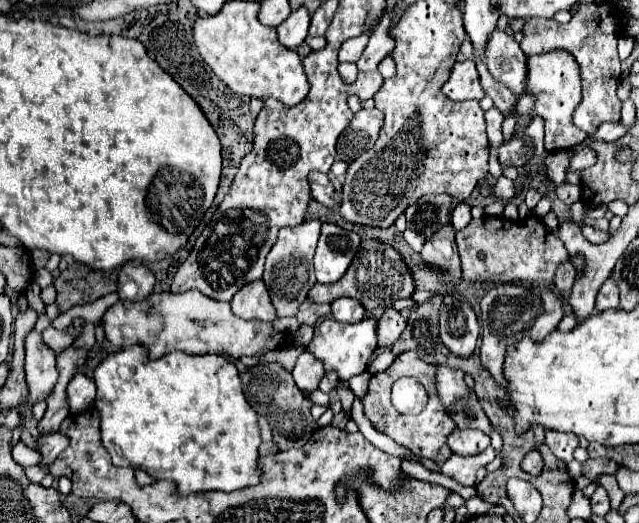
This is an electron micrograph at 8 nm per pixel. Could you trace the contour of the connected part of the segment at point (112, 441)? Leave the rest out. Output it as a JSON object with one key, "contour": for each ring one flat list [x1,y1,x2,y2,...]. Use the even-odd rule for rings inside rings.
{"contour":[[132,345,104,357,92,373,96,383,94,407,100,413,100,441,108,449,116,467,142,469,154,479,176,481,178,493,198,491,236,491,260,481,258,415,240,391,240,373,236,365,218,355,166,353,158,359,148,357,148,349]]}

